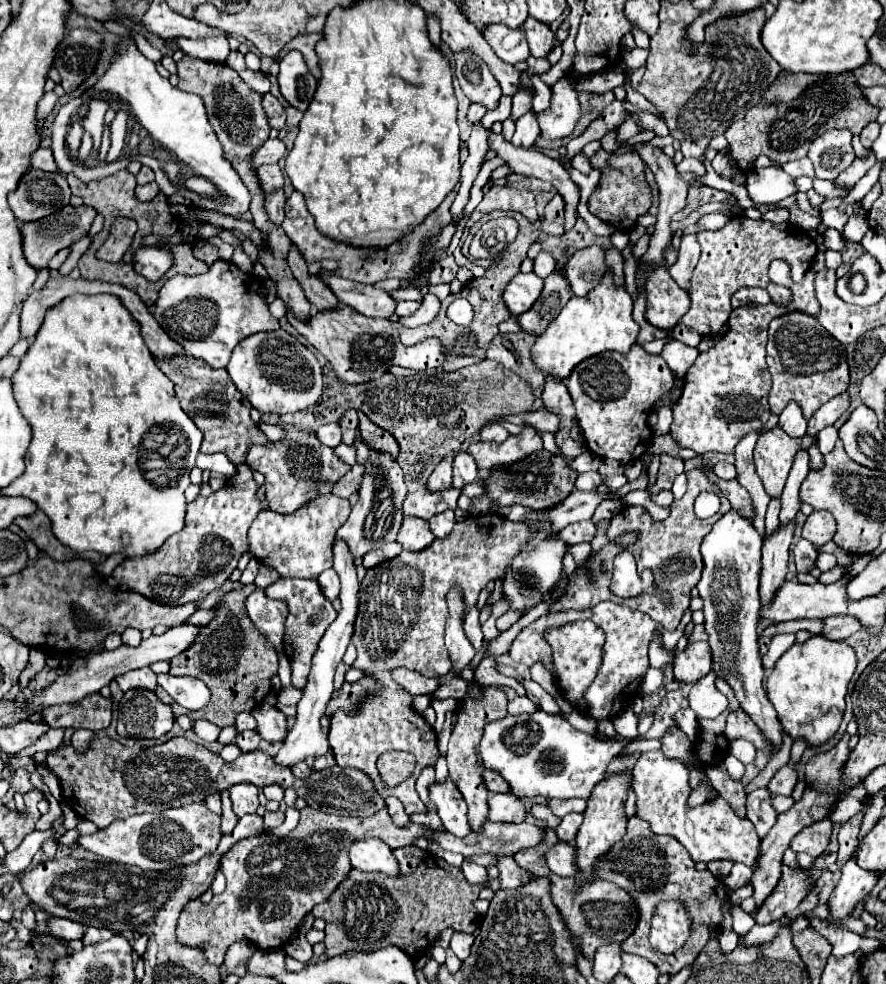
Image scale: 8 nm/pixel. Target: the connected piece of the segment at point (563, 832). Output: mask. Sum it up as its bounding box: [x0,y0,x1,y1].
[556,813,583,843]

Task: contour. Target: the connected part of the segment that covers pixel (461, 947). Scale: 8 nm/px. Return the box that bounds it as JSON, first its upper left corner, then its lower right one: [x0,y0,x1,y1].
[449,933,473,961]

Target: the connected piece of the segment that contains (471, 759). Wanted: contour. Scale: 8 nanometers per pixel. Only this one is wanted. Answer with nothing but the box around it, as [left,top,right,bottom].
[447,687,507,833]

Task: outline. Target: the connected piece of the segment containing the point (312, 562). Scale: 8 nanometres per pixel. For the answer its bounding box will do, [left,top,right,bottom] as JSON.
[249,495,349,579]

